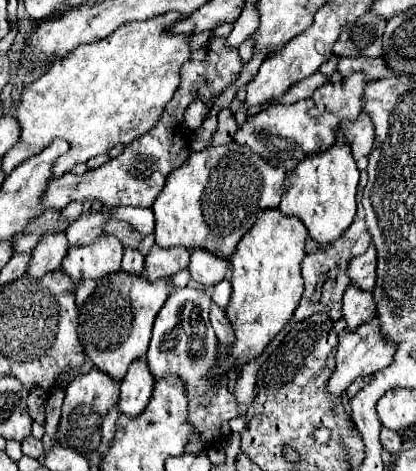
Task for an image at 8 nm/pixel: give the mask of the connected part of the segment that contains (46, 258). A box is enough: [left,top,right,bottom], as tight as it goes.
[27,232,67,278]

